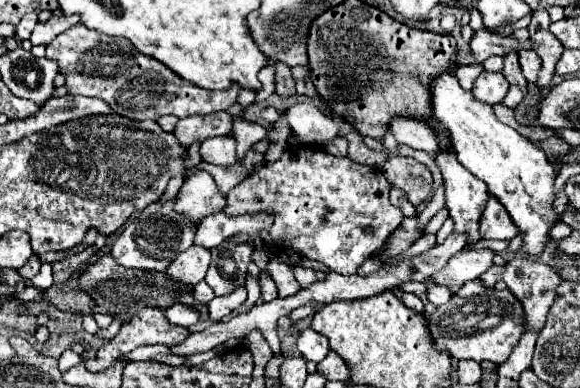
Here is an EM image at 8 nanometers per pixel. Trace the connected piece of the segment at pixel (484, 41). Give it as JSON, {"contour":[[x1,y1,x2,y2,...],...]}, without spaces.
{"contour":[[485,29,475,31,475,35,471,39,471,51,477,61,485,61,491,55,505,57,509,53,519,53,523,49,533,49,533,41,527,39,525,43,521,43,513,35,497,35,497,33,489,33]]}

